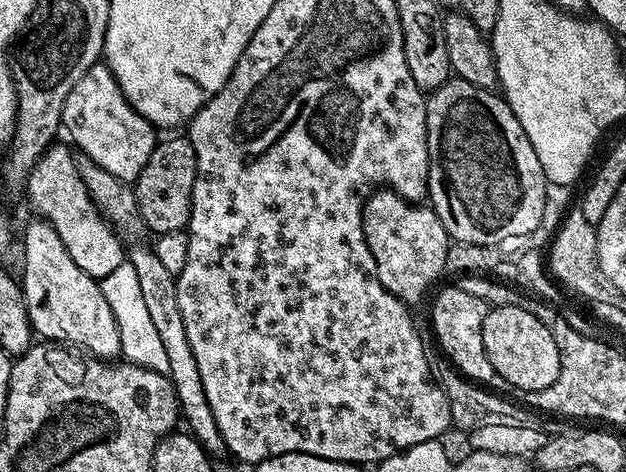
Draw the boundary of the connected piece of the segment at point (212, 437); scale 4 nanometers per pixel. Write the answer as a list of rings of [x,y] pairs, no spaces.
[[[143,240],[132,241],[135,243],[126,247],[125,260],[137,272],[138,285],[141,287],[146,310],[153,319],[158,335],[161,336],[162,347],[165,348],[166,359],[169,360],[166,375],[171,379],[171,386],[175,389],[182,421],[184,423],[187,421],[186,427],[208,454],[222,455],[225,447],[221,440],[221,432],[217,428],[217,420],[213,420],[213,408],[209,408],[209,400],[205,400],[205,392],[201,388],[201,372],[197,372],[197,360],[193,360],[193,348],[189,348],[189,336],[185,336],[185,320],[181,320],[181,307],[177,304],[175,283],[177,276],[173,272],[168,272],[161,264],[154,245],[147,243],[146,246],[139,241]]]

